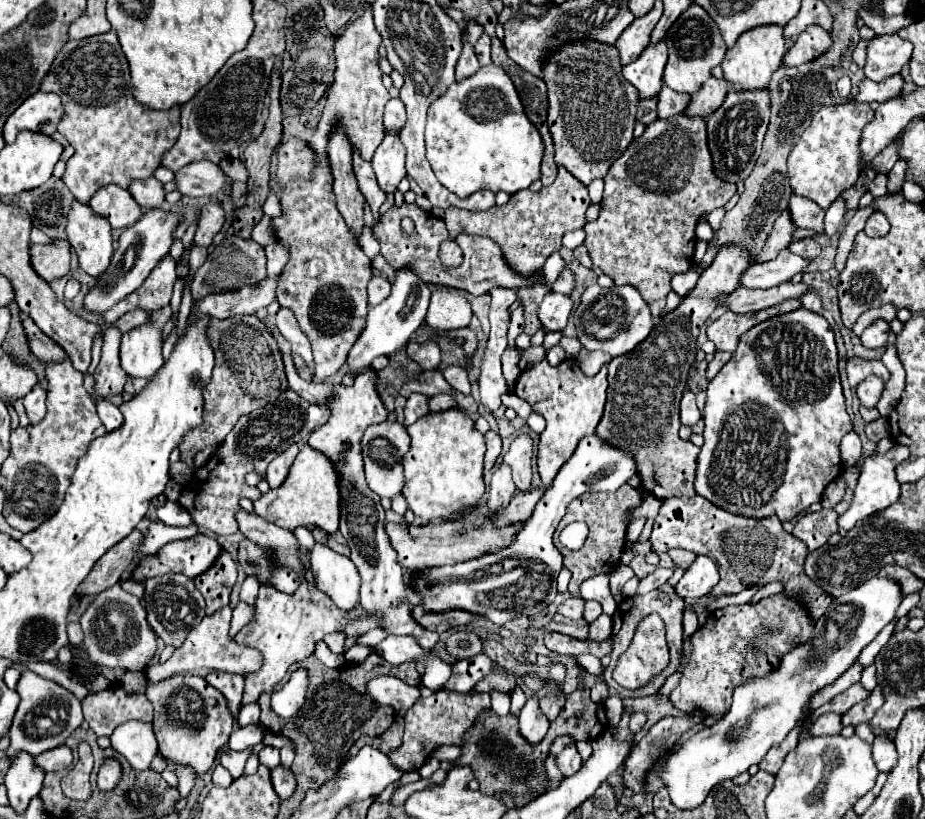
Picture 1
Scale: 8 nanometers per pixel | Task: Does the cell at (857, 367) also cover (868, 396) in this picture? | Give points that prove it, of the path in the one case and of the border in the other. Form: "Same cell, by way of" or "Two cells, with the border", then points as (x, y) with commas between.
Two cells, with the border (855, 390), (857, 388), (857, 385), (863, 379), (866, 379), (868, 376), (880, 377), (885, 383)

